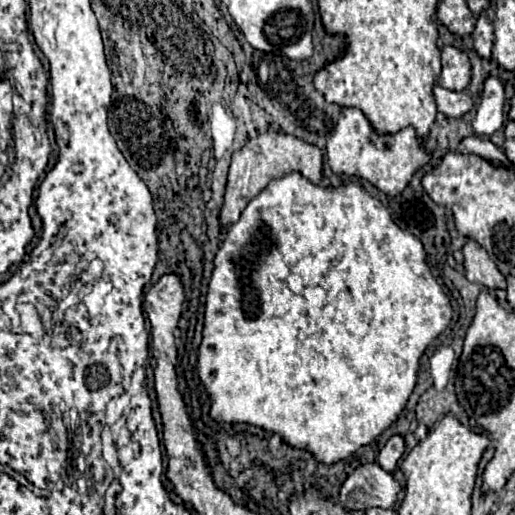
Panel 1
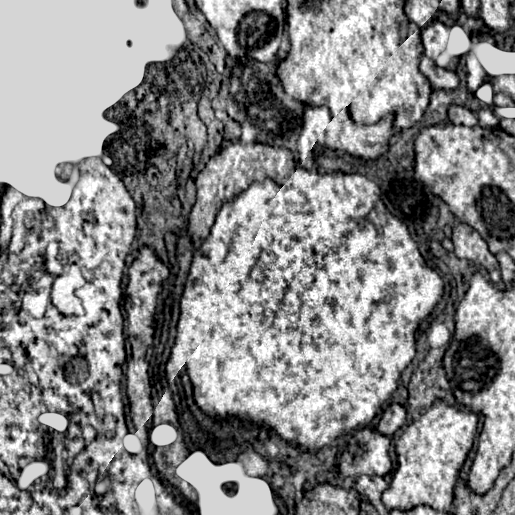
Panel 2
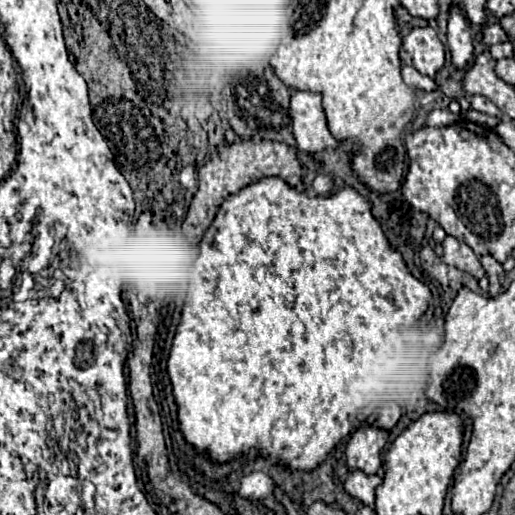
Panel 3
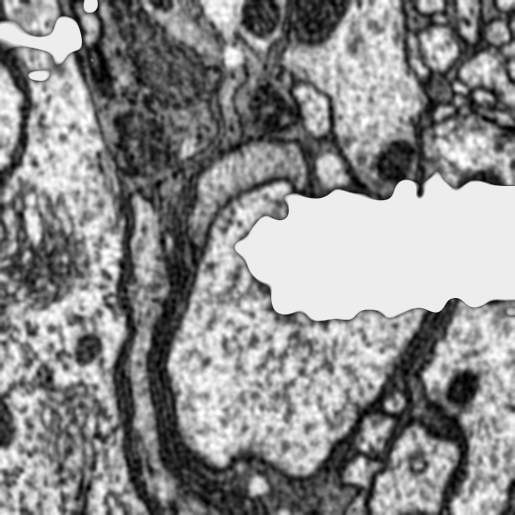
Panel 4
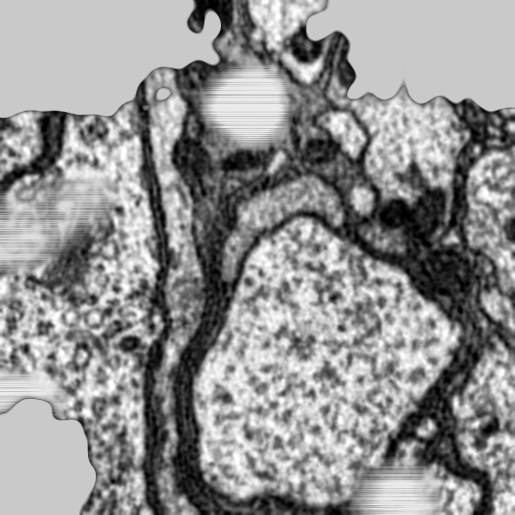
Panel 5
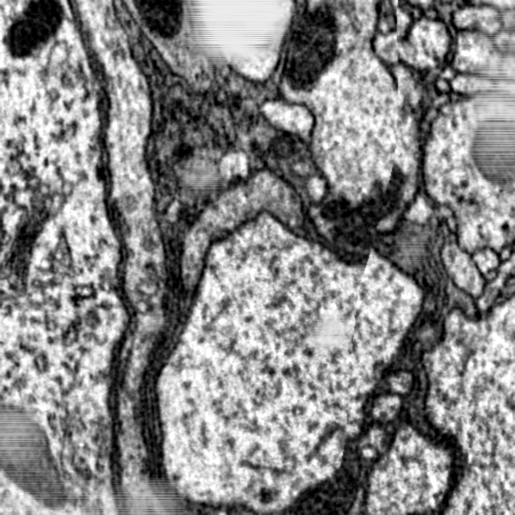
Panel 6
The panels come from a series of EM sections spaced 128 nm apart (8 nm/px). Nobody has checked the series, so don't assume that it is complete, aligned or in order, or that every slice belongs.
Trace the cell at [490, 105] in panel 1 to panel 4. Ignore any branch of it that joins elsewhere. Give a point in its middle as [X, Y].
[468, 4]

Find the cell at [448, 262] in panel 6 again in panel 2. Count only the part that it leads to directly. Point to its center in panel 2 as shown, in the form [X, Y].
[468, 244]

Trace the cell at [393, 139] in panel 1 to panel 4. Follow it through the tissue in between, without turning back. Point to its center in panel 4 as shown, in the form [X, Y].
[315, 107]

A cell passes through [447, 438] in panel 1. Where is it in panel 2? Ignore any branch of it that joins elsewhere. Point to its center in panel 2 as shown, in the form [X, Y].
[431, 452]

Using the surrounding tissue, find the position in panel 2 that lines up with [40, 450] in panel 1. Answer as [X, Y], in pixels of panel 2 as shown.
[19, 454]

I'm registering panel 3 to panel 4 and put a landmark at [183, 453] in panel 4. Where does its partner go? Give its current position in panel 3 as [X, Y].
[183, 463]

